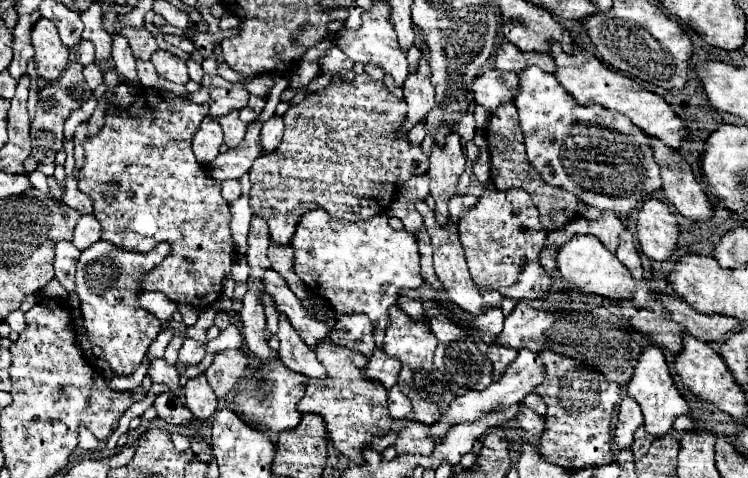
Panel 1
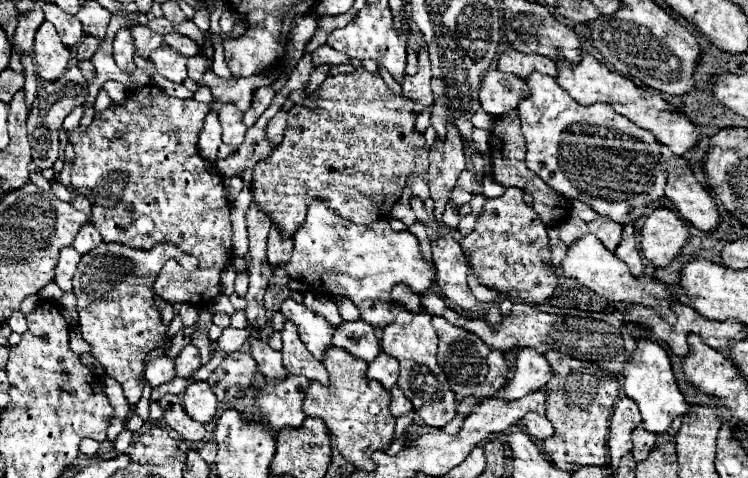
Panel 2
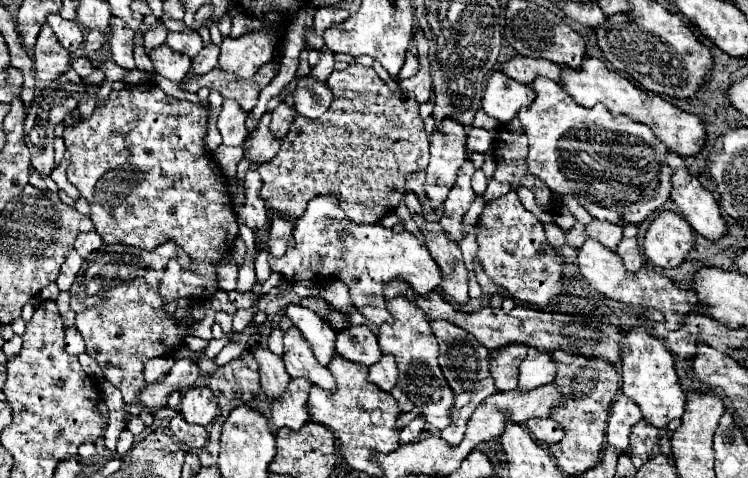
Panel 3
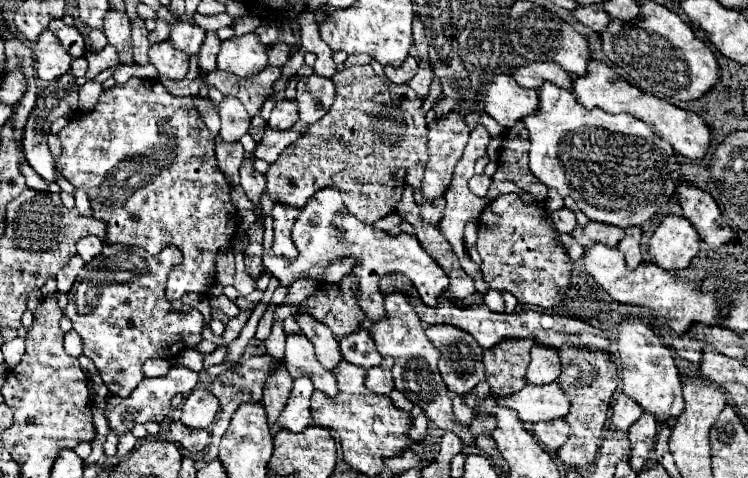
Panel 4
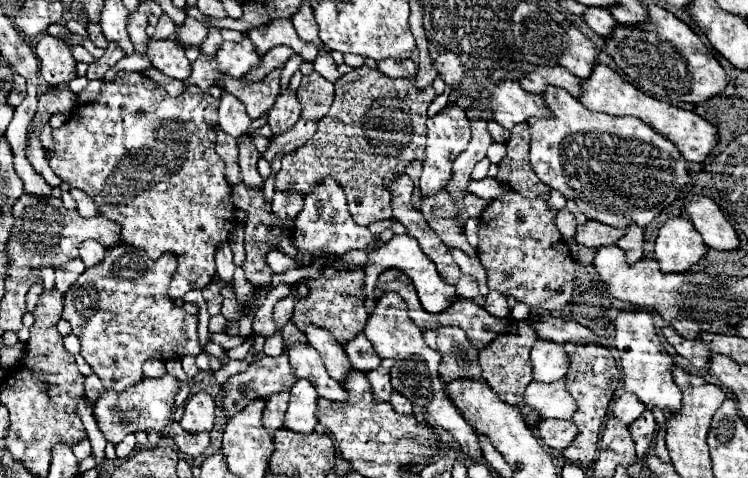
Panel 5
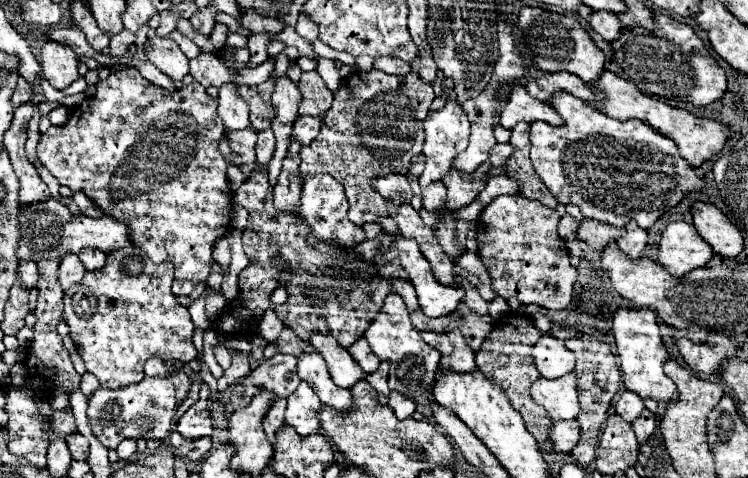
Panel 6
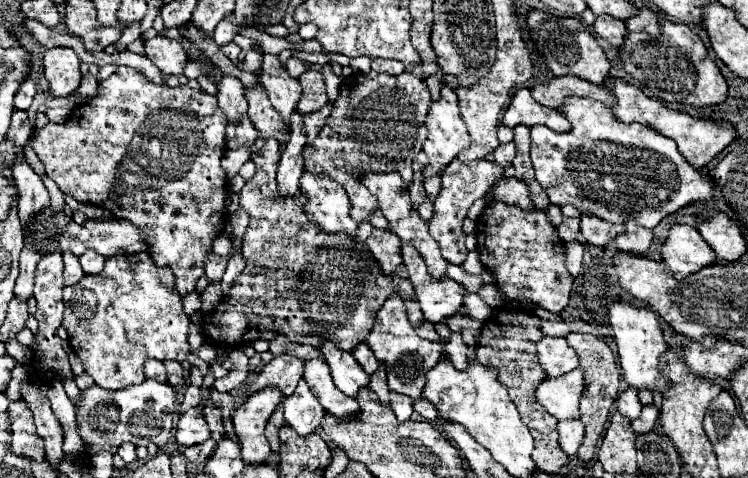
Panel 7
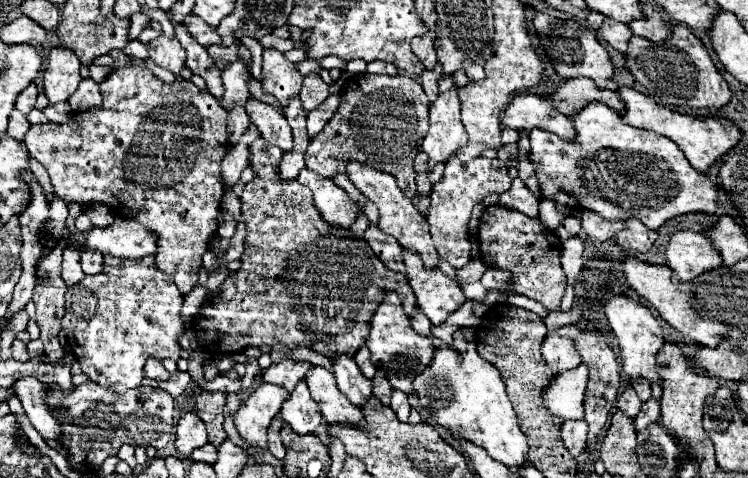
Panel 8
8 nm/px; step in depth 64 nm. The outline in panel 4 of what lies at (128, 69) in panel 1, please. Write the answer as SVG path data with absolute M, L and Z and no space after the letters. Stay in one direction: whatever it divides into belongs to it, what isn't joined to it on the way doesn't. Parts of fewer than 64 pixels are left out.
M108 10L108 16L104 18L104 34L108 38L108 44L118 50L120 64L132 66L134 60L132 60L132 38L128 16Z

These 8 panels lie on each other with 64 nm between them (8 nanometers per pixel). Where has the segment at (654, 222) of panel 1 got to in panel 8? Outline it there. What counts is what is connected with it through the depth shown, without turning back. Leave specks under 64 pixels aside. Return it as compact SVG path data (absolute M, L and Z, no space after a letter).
M680 230L670 236L666 248L668 266L674 270L674 280L692 280L706 270L714 270L722 264L720 254L714 250L710 240L692 230Z

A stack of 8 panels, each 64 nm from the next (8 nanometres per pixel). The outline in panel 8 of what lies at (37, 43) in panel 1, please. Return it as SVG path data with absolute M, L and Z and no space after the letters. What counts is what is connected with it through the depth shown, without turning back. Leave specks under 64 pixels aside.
M52 48L44 68L44 94L50 104L68 100L80 82L80 60L70 48Z

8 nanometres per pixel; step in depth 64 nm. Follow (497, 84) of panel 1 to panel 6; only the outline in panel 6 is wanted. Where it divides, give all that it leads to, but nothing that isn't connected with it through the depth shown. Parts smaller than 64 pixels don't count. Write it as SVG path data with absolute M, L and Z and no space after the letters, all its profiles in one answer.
M520 84L512 86L500 110L500 124L510 130L518 122L534 122L534 120L544 120L554 126L562 124L562 118L556 114L556 110L550 104L544 104L542 100L532 98L526 92L526 88Z

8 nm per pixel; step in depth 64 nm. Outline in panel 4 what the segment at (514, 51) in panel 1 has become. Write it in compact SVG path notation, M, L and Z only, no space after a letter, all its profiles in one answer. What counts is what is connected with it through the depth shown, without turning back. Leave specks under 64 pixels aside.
M530 62L530 64L518 66L512 70L512 78L524 88L540 88L544 80L550 80L552 84L572 92L570 74L552 62Z

